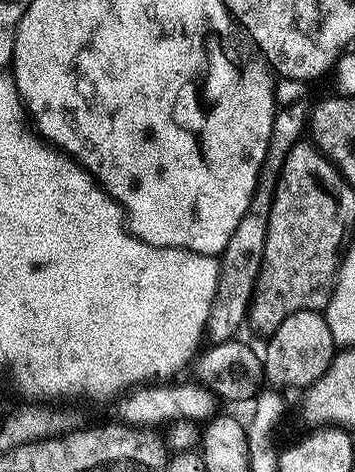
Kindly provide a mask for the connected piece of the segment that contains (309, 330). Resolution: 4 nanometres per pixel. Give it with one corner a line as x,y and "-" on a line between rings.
321,311
291,313
291,317
285,318
280,323
279,329
273,331
266,343
268,345
265,351
263,350
265,380
276,389
291,386
304,389
311,386
328,373
333,356
339,350

